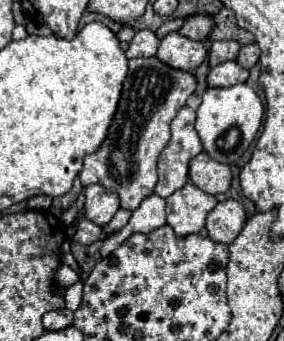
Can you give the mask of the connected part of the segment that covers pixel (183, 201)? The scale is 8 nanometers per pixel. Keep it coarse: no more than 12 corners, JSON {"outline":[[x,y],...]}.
{"outline":[[187,182],[167,198],[177,236],[205,226],[217,198]]}

